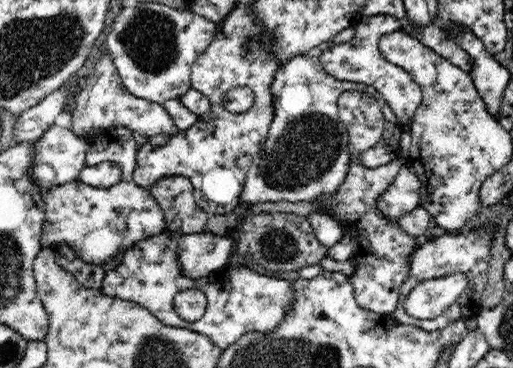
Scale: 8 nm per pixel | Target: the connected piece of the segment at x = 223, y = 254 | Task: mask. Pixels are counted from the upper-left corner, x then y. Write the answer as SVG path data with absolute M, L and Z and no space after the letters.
M205 232L182 234L177 259L186 276L198 279L226 266L235 247L233 232L222 237Z

